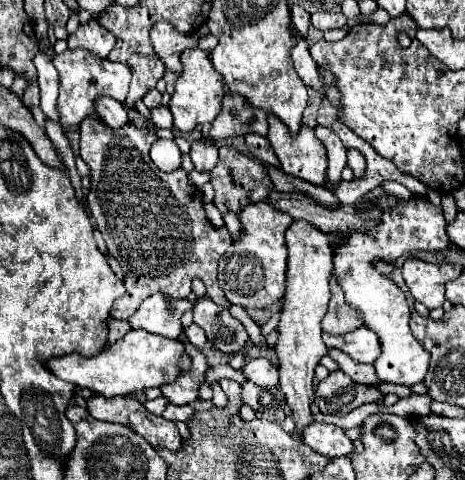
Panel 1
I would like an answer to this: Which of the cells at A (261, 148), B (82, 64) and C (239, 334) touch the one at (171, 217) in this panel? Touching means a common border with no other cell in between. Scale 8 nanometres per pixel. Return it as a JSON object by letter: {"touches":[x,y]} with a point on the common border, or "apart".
{"A":"apart","B":{"touches":[88,116]},"C":{"touches":[217,303]}}

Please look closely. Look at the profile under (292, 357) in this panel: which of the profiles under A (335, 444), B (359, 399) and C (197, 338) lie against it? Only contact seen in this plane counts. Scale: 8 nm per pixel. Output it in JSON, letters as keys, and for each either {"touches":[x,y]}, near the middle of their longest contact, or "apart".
{"A":{"touches":[303,429]},"B":{"touches":[315,391]},"C":"apart"}

